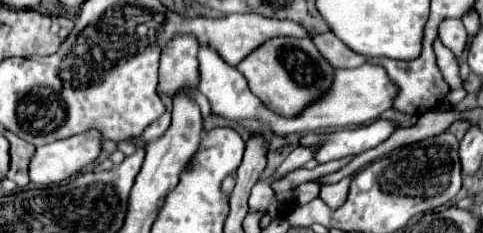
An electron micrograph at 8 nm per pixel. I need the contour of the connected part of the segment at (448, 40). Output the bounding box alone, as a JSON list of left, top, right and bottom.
[439,18,467,58]

